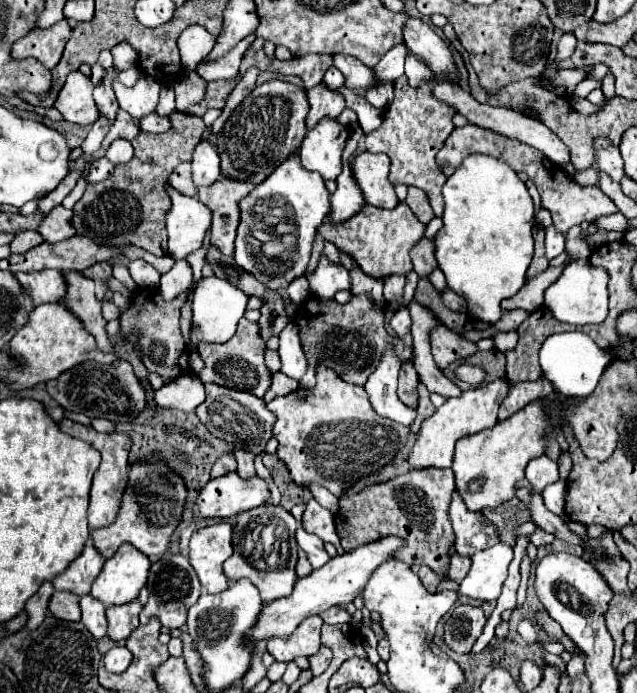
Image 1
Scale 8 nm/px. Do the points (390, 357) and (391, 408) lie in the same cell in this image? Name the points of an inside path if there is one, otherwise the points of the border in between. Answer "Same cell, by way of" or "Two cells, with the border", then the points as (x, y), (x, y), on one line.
Same cell, by way of (392, 387)

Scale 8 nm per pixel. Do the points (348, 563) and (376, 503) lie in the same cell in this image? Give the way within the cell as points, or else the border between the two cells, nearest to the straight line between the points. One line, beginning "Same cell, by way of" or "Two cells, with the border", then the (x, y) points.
Two cells, with the border (345, 553), (353, 552), (364, 544), (381, 540), (386, 536), (397, 536), (405, 541), (405, 544), (399, 551), (393, 553), (393, 559)

